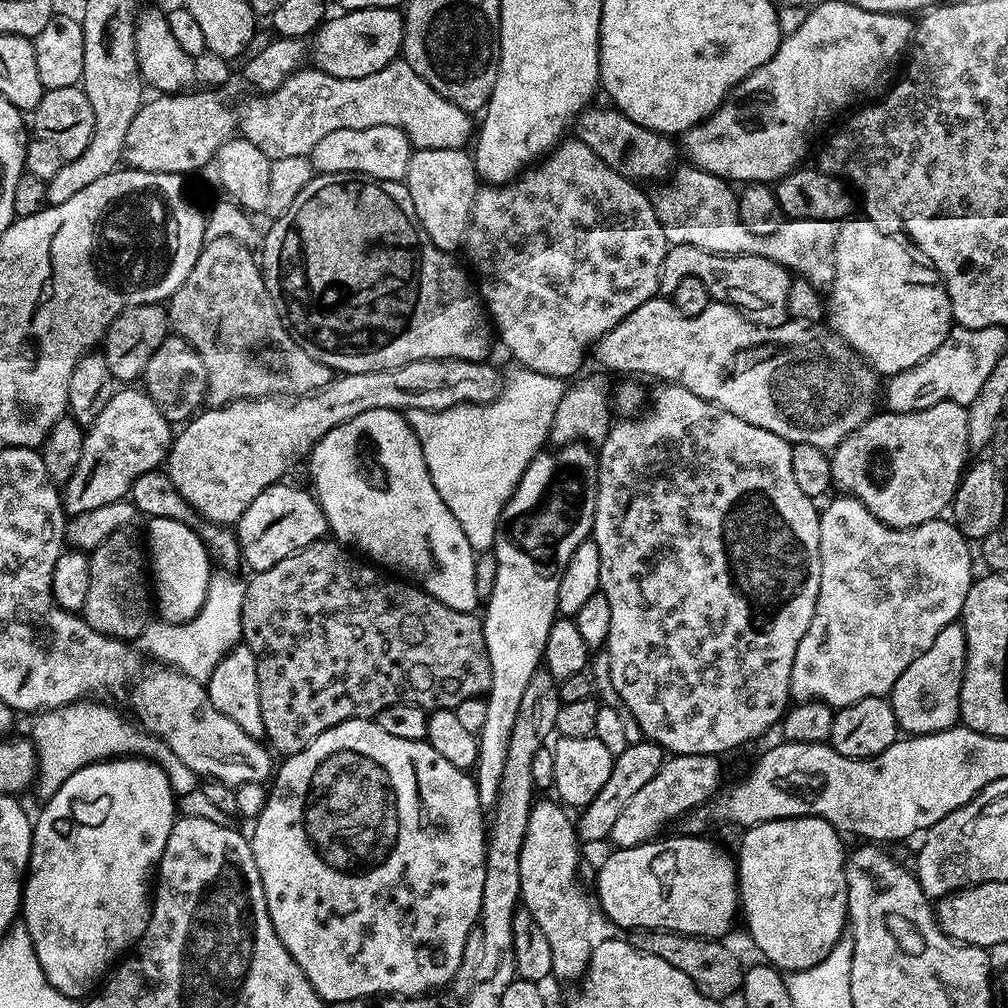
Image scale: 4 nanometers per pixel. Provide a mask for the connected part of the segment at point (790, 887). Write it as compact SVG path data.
M795 816L785 820L771 820L762 822L758 826L747 829L740 840L740 856L738 855L738 887L740 890L740 912L742 913L742 924L748 927L748 936L756 943L756 948L761 952L763 959L777 970L785 973L806 970L810 966L818 966L826 954L845 935L848 924L848 887L846 886L846 874L844 873L844 862L846 859L846 847L842 841L841 833L830 822L826 822L817 816Z

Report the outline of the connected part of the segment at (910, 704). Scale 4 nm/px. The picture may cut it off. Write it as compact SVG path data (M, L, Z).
M963 623L942 626L938 638L894 682L890 703L897 729L908 736L925 736L957 727L960 720L960 691L966 666L966 634Z

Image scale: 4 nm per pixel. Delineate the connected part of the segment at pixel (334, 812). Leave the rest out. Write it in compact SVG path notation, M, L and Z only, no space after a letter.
M372 718L366 720L347 720L330 730L326 730L322 734L318 734L318 738L314 738L314 742L310 742L310 746L298 750L298 754L287 757L283 763L284 765L281 768L279 765L275 769L265 809L262 810L260 816L251 825L253 828L252 832L250 831L250 843L252 845L252 853L254 854L254 862L258 866L258 874L262 878L270 922L274 926L282 946L286 946L290 958L294 958L294 962L298 962L302 974L306 974L310 986L314 986L316 993L329 1005L334 1002L346 1002L350 998L366 998L367 996L422 996L435 993L435 988L446 987L455 978L456 971L462 968L464 964L466 938L472 933L473 928L477 927L480 919L482 882L486 882L486 854L484 853L486 847L486 812L485 809L480 807L475 779L465 769L446 762L446 758L442 758L442 754L438 754L438 750L434 750L434 746L430 746L427 740L410 742L410 738L394 738L394 734L386 734L386 730L382 730L382 726L378 726L375 719Z

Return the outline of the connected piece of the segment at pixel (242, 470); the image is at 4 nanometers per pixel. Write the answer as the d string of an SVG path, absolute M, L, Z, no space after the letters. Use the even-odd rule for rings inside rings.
M446 358L445 360L419 360L418 362L410 362L401 368L391 368L390 370L374 370L373 372L346 372L337 375L324 388L320 388L316 392L310 392L306 396L294 396L288 394L277 394L274 396L260 396L257 400L235 400L229 404L221 404L219 406L208 406L199 414L192 417L179 429L178 435L173 439L172 447L168 453L166 461L166 471L178 494L193 510L197 517L203 518L210 524L222 524L225 526L235 525L242 518L244 511L250 506L250 502L254 502L254 498L258 498L258 494L262 494L262 490L266 490L271 484L283 481L285 479L284 471L288 468L288 463L295 456L303 457L305 454L311 453L312 447L320 440L321 436L326 435L331 428L337 428L339 424L345 424L350 418L358 418L358 414L362 414L366 410L386 410L387 408L395 408L397 410L430 410L437 412L438 410L446 410L450 406L458 406L459 404L489 404L494 402L494 398L498 398L498 394L504 385L504 378L501 369L496 369L492 362L481 362L479 360L455 360L454 358Z

